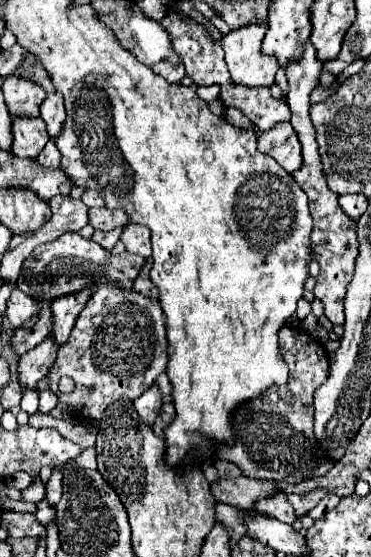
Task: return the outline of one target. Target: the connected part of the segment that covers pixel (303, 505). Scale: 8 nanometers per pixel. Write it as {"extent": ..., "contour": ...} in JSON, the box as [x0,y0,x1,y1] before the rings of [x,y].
{"extent":[287,489,327,517],"contour":[[[315,489],[311,493],[305,493],[305,495],[287,495],[289,503],[295,507],[295,515],[297,517],[303,517],[307,511],[311,511],[323,497],[327,495],[325,489]]]}

